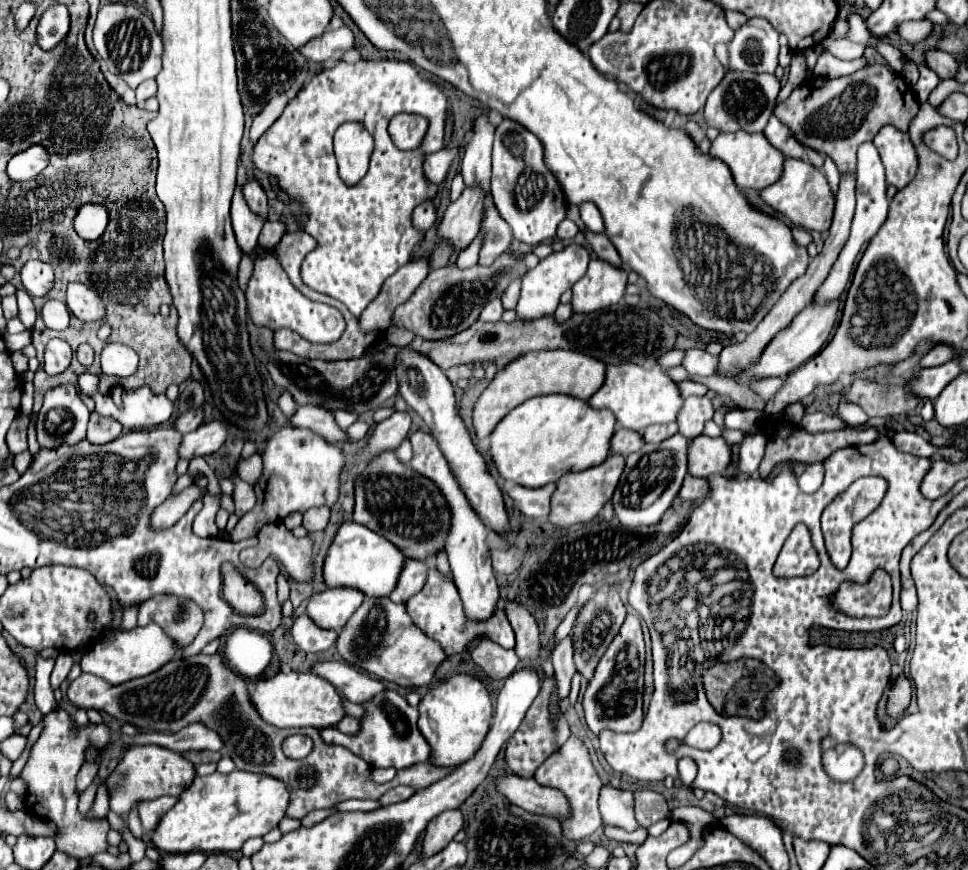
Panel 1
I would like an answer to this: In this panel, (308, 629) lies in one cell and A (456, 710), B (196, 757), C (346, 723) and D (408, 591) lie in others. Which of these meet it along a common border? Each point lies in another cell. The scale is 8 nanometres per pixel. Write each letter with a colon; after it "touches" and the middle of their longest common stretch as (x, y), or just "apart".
A: apart
B: apart
C: apart
D: apart

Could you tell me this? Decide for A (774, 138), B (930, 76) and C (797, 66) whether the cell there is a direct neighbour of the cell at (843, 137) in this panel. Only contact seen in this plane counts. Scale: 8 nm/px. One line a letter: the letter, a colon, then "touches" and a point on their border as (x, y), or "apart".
A: touches (790, 130)
B: touches (915, 94)
C: touches (791, 92)

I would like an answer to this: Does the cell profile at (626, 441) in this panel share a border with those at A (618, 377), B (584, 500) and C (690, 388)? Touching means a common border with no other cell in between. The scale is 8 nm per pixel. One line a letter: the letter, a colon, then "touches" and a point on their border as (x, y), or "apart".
A: touches (629, 428)
B: touches (619, 453)
C: apart

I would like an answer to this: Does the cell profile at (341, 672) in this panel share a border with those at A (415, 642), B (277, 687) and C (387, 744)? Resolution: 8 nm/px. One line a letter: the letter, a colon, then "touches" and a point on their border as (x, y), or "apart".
A: touches (365, 670)
B: touches (328, 682)
C: touches (374, 695)

